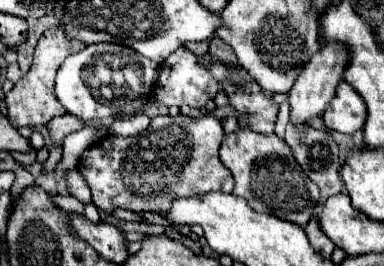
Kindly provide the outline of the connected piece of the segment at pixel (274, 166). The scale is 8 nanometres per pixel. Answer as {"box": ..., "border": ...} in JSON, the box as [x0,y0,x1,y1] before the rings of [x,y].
{"box":[221,128,319,226],"border":[[[237,128],[237,132],[227,134],[221,144],[221,162],[231,170],[235,178],[233,194],[247,200],[255,212],[275,214],[277,218],[289,220],[293,224],[305,226],[315,206],[319,204],[319,188],[293,158],[291,148],[277,134],[259,134],[250,128]]]}

